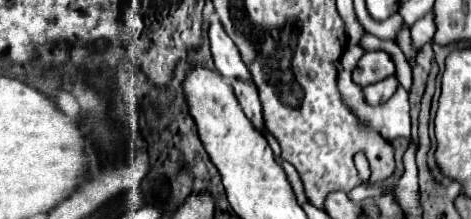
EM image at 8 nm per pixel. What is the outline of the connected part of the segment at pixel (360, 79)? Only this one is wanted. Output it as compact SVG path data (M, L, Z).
M365 52L353 70L353 82L361 88L375 84L387 76L395 74L395 64L385 52Z

